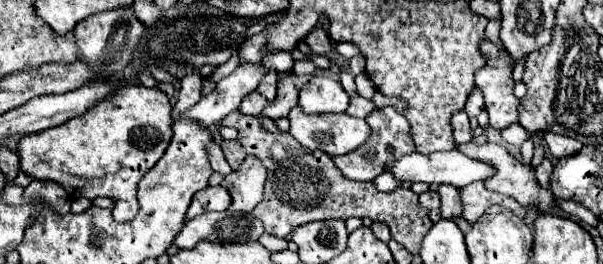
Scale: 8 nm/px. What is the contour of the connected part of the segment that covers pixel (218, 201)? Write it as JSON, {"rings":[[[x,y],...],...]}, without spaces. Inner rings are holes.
{"rings":[[[207,187],[199,193],[195,193],[189,211],[187,211],[187,219],[193,219],[205,211],[225,211],[231,205],[231,197],[227,193],[227,189],[223,187]]]}

